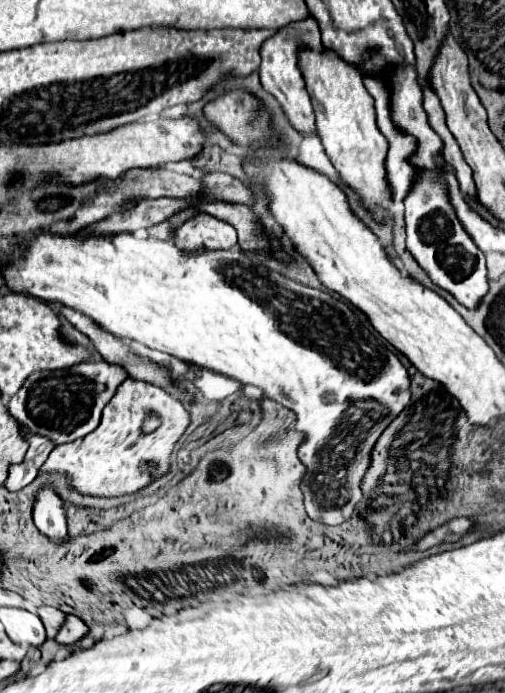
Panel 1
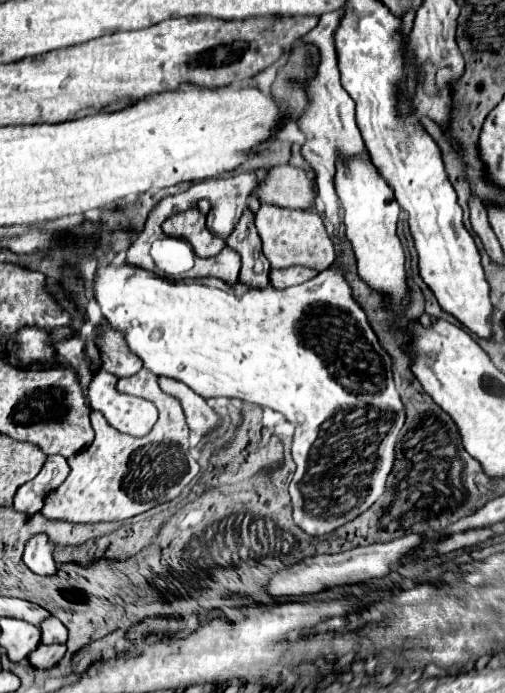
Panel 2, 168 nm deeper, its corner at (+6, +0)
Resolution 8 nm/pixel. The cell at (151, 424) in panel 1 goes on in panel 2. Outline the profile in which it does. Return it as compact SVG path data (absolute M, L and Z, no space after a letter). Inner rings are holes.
M99 370L95 376L93 376L93 382L89 384L89 404L93 410L101 410L107 418L107 422L123 432L123 434L129 434L129 436L145 436L149 434L149 430L155 426L157 422L157 408L153 402L145 400L145 398L137 398L137 396L129 396L129 394L123 394L117 390L117 380L119 378L113 378L113 374L105 374L105 370Z

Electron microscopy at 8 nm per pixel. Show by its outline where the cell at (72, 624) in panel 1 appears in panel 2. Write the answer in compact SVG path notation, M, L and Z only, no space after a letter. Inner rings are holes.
M39 644L39 648L29 656L29 660L35 668L51 668L63 658L65 652L67 652L67 644L53 644L53 646Z

